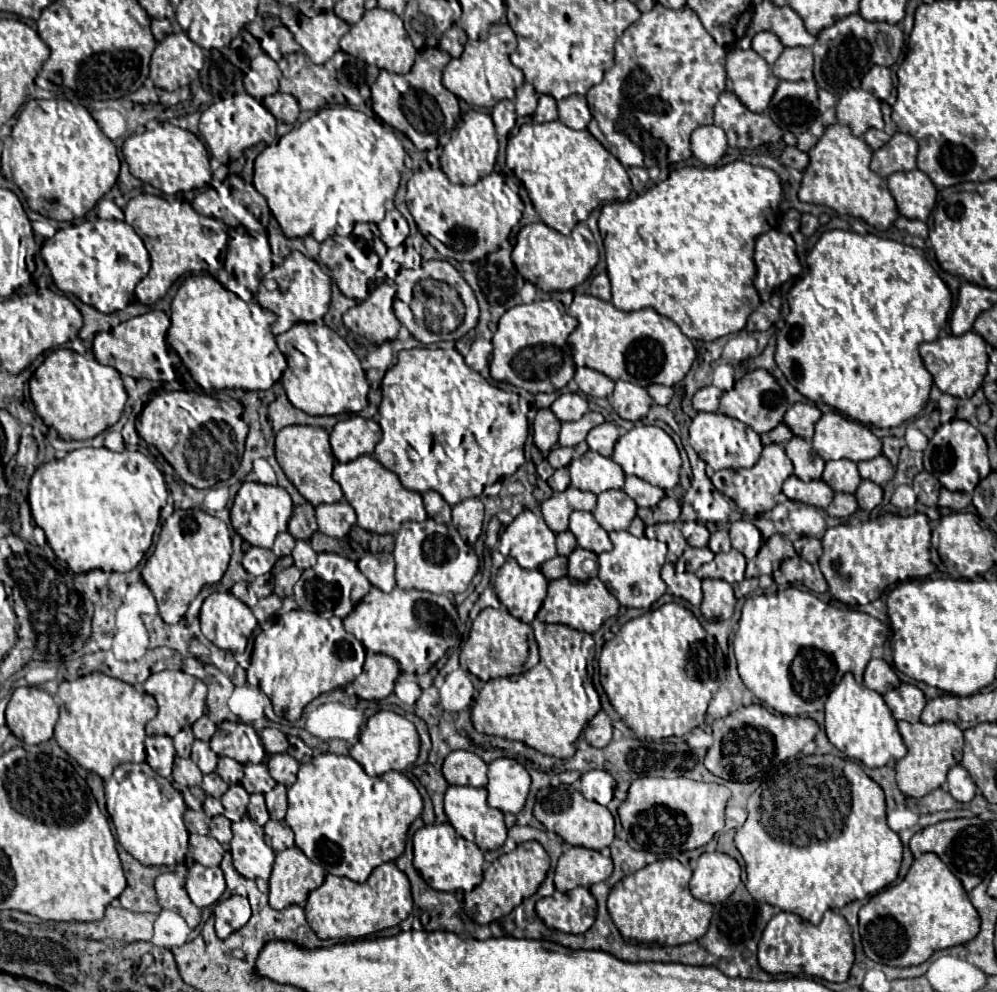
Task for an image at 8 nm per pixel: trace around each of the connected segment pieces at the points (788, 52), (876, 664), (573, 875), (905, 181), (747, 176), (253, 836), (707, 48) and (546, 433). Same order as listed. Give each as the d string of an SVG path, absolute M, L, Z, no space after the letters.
M785 47L773 65L777 79L785 81L813 81L813 55L809 47Z
M871 659L867 669L865 669L865 681L863 681L869 689L877 691L877 693L887 693L895 687L901 685L897 673L883 661L883 659Z
M569 847L555 869L555 889L565 893L575 887L591 887L605 881L613 871L613 861L587 847Z
M919 169L893 173L887 179L887 183L893 199L897 201L897 209L903 217L927 221L937 197L937 189L927 173Z
M733 161L723 167L681 167L675 169L663 183L653 185L647 189L643 195L635 197L633 201L615 201L607 203L601 209L599 215L599 231L603 235L603 247L605 247L605 261L607 261L607 275L611 279L613 287L613 299L611 303L621 309L621 311L637 311L651 307L657 313L669 317L679 325L679 329L691 339L691 329L699 335L703 341L713 341L729 333L737 333L745 327L747 317L759 307L761 299L753 287L753 277L755 277L755 263L753 263L753 249L755 249L755 239L763 235L765 231L773 229L777 221L777 209L781 201L781 181L773 169L761 167L761 165L749 165L745 161Z
M243 817L241 821L233 823L233 839L231 839L231 855L235 869L247 879L269 879L275 853L263 841L263 827Z
M657 3L651 11L643 13L643 15L639 17L639 21L635 21L631 27L627 27L627 29L623 31L623 35L621 35L621 37L617 39L617 43L615 43L615 65L605 71L605 77L603 77L603 81L601 81L599 85L595 85L595 87L589 89L589 93L587 93L587 103L589 103L591 115L593 115L593 119L597 121L597 127L599 127L599 133L591 133L591 135L593 135L595 139L599 139L601 145L603 145L609 153L613 153L613 155L621 161L623 167L633 167L633 165L635 165L635 167L645 167L645 169L647 169L647 167L657 165L657 167L661 167L661 169L667 169L667 167L673 165L673 163L679 163L679 161L689 159L689 157L693 155L691 143L689 143L691 133L693 133L697 127L701 127L701 125L711 125L711 123L713 123L713 107L715 107L715 103L717 103L717 97L725 91L725 75L727 75L727 73L721 71L721 61L723 61L723 65L725 65L725 55L727 55L725 47L717 45L715 39L711 39L711 35L705 31L703 23L701 23L699 17L695 15L695 11L691 11L689 7L683 7L683 9L673 11L673 9L667 9L667 7L663 7L663 5Z
M551 409L537 411L537 417L533 421L533 439L543 455L547 455L551 447L557 443L559 429L561 429L561 421L555 417Z

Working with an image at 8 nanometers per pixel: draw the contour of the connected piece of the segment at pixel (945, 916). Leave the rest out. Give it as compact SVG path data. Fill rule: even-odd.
M921 855L907 877L877 895L859 911L859 933L865 955L891 967L911 967L927 961L935 951L965 945L979 933L979 915L961 881L937 855Z

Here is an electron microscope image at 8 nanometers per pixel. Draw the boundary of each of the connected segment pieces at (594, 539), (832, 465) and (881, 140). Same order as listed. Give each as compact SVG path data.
M573 511L571 513L569 531L577 537L577 543L583 549L589 549L597 555L603 551L611 551L611 547L613 547L607 531L587 511Z
M849 459L827 461L821 479L833 491L843 491L843 493L853 493L859 487L859 483L861 483L861 475L857 471L857 463L853 463Z
M869 129L869 131L863 135L863 139L867 141L867 145L869 145L871 149L879 149L879 147L883 147L883 145L889 141L889 135L887 135L885 131L879 131L879 129Z

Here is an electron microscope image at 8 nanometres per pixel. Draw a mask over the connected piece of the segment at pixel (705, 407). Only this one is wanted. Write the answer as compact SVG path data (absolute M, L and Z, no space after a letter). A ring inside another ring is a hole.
M715 385L701 387L701 389L693 395L693 409L695 409L695 411L715 413L715 411L719 409L719 397L721 397L721 389L717 389Z

